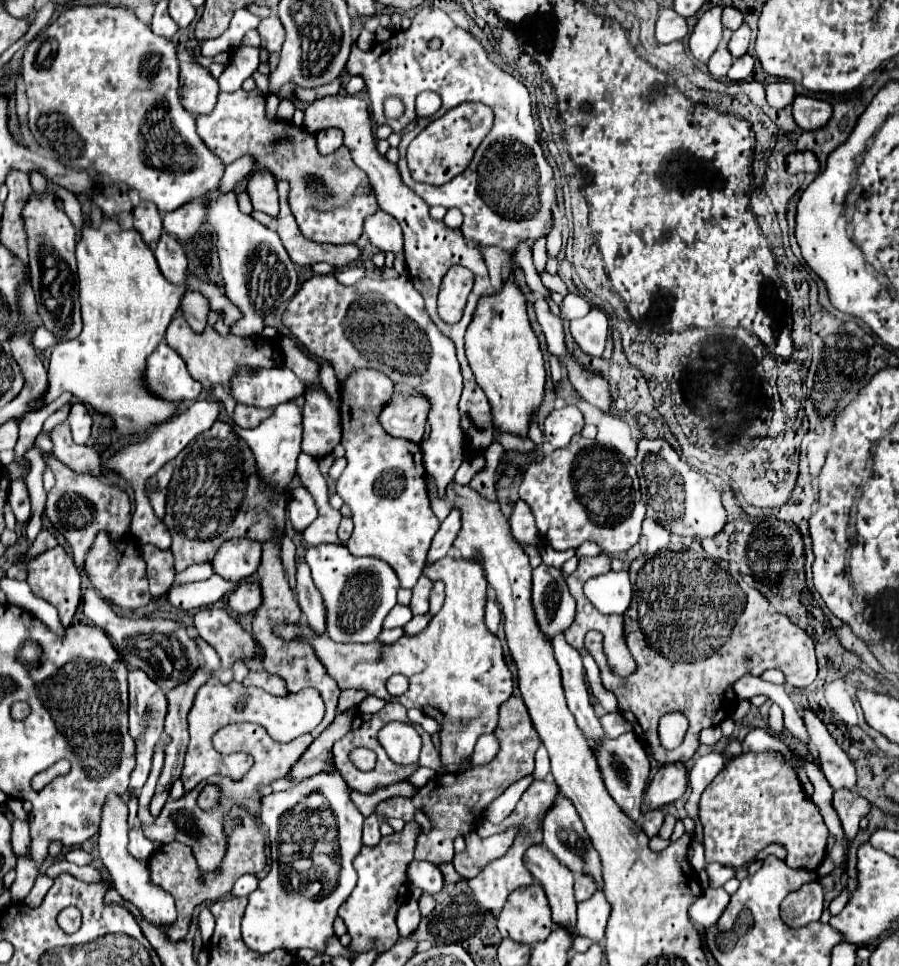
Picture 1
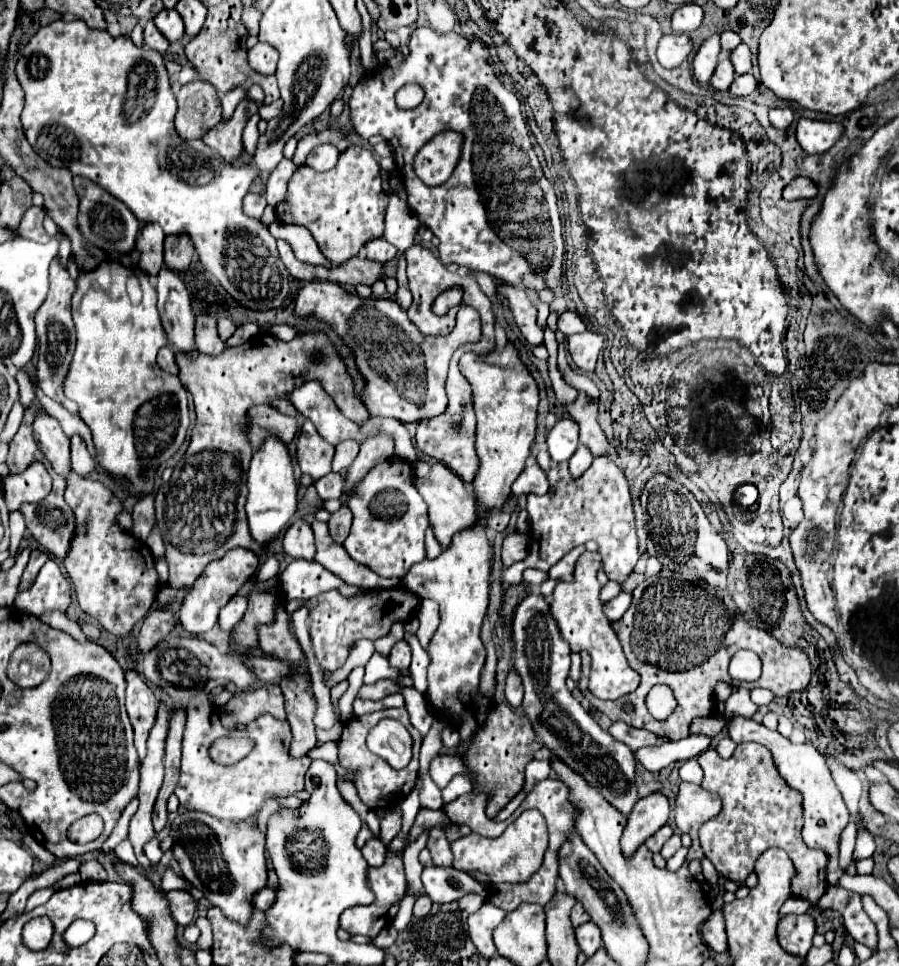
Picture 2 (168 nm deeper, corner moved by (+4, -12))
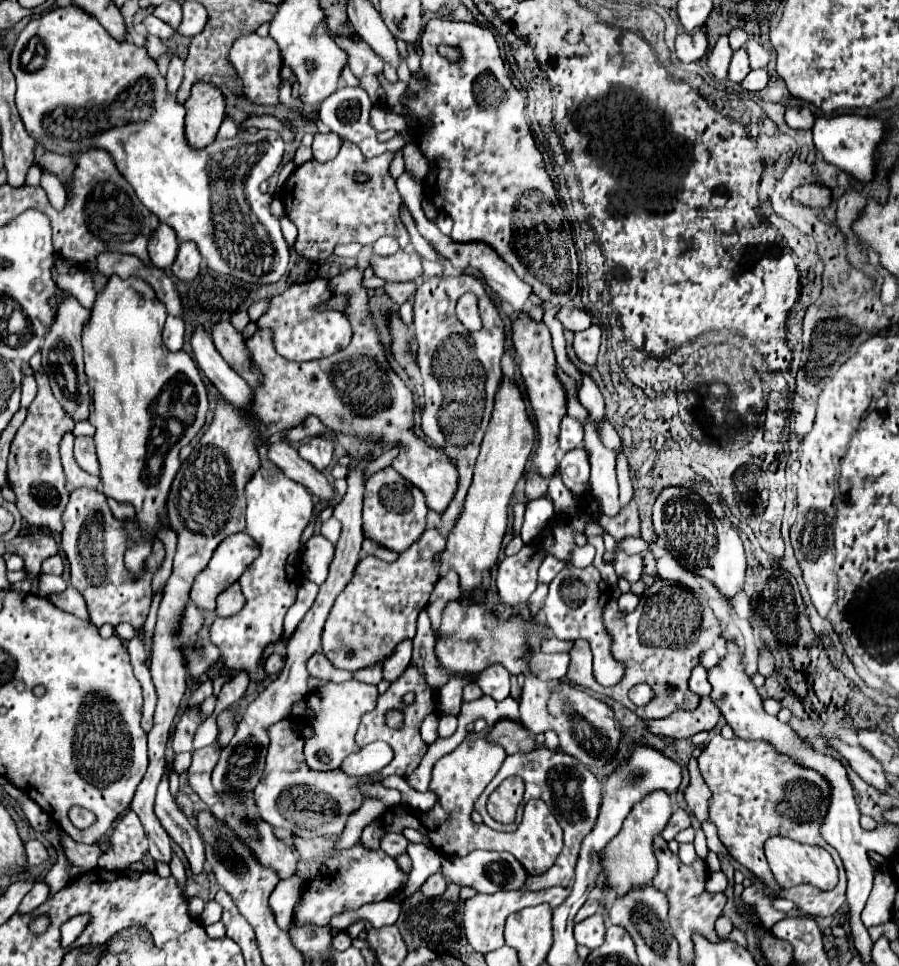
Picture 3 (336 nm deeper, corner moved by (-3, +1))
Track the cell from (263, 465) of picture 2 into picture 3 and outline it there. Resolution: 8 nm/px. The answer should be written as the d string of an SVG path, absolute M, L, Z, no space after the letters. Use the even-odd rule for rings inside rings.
M270 460L262 462L260 470L254 474L254 478L246 484L246 532L258 542L260 554L256 558L256 562L252 562L244 574L238 578L238 584L242 588L242 594L246 598L244 608L230 616L230 618L216 618L210 626L210 640L214 646L218 646L220 650L220 662L224 664L226 670L244 670L248 672L252 682L262 682L266 678L264 666L260 666L262 658L264 658L264 650L268 644L278 642L284 638L284 616L288 612L288 608L296 602L296 592L298 586L304 582L302 576L302 532L308 526L308 520L312 516L314 510L314 502L312 502L312 494L300 486L298 482L286 478L282 474L282 470L278 470Z

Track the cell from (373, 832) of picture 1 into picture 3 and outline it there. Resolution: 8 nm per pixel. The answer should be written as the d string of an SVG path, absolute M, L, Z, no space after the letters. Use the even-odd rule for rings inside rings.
M394 832L386 834L386 836L380 840L380 848L382 848L388 856L392 856L392 858L396 858L398 854L404 854L404 852L406 852L406 846L408 846L408 840L406 840L402 834L394 834Z

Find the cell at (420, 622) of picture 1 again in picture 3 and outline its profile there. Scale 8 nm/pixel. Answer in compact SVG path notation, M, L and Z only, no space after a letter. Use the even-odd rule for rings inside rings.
M412 642L398 644L394 654L390 658L386 658L382 664L384 680L388 680L388 682L398 680L404 674L404 670L410 666L410 658L412 658Z

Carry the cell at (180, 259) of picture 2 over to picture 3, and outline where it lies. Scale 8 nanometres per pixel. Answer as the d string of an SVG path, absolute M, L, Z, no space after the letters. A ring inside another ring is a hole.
M182 242L178 248L176 262L172 264L172 274L182 282L192 282L198 276L202 256L196 250L194 242Z

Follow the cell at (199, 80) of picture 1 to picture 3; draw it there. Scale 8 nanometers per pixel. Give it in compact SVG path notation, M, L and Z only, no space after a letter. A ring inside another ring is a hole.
M208 80L196 82L186 108L186 140L192 148L202 148L214 142L222 120L226 118L226 102L222 92Z

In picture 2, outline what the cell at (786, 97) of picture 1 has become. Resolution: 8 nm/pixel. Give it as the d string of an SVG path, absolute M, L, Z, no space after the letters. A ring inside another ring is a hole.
M775 107L769 111L769 121L777 129L785 129L793 121L793 111L789 107Z

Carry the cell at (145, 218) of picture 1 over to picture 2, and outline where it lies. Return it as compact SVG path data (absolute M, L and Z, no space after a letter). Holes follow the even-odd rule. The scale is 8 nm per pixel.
M147 223L141 227L135 247L139 251L139 267L149 275L157 275L163 267L163 239L165 233L157 223Z

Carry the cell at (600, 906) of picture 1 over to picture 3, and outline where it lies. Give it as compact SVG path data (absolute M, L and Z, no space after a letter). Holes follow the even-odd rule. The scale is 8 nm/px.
M594 914L594 916L590 916L584 922L580 922L580 924L574 926L574 938L576 938L576 942L584 944L590 950L602 946L604 932L606 932L606 928L604 928L602 914Z

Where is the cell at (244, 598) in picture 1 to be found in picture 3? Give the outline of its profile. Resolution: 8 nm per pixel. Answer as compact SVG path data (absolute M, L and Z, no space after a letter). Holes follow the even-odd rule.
M234 582L216 598L216 616L236 614L242 606L244 606L244 596L238 582Z

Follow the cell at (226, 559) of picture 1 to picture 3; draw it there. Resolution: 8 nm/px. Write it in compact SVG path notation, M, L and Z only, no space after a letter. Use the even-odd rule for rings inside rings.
M238 532L234 536L224 538L218 544L210 564L202 570L202 574L198 574L198 578L196 578L194 586L192 586L192 594L190 594L192 602L198 604L202 610L212 612L216 608L216 596L220 592L224 592L230 584L234 584L240 578L240 574L250 566L250 562L254 562L256 556L258 556L258 546L256 546L256 542L246 532Z

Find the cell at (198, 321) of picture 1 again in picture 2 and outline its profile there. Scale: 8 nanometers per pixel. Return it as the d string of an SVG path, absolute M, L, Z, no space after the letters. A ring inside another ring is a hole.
M197 315L195 321L195 347L207 355L219 355L225 349L225 343L217 335L217 321L211 315Z

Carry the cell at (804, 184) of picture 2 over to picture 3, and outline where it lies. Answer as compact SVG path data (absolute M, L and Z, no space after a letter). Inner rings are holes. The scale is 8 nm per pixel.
M822 184L800 186L792 192L792 198L808 208L828 208L832 202L832 190Z

